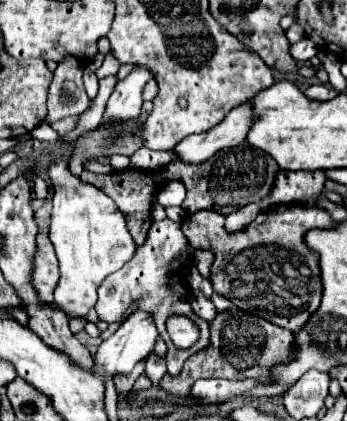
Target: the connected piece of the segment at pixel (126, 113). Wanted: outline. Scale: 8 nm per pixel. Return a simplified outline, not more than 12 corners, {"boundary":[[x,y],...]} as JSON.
{"boundary":[[134,67],[118,81],[102,121],[138,119],[142,89],[152,73]]}

